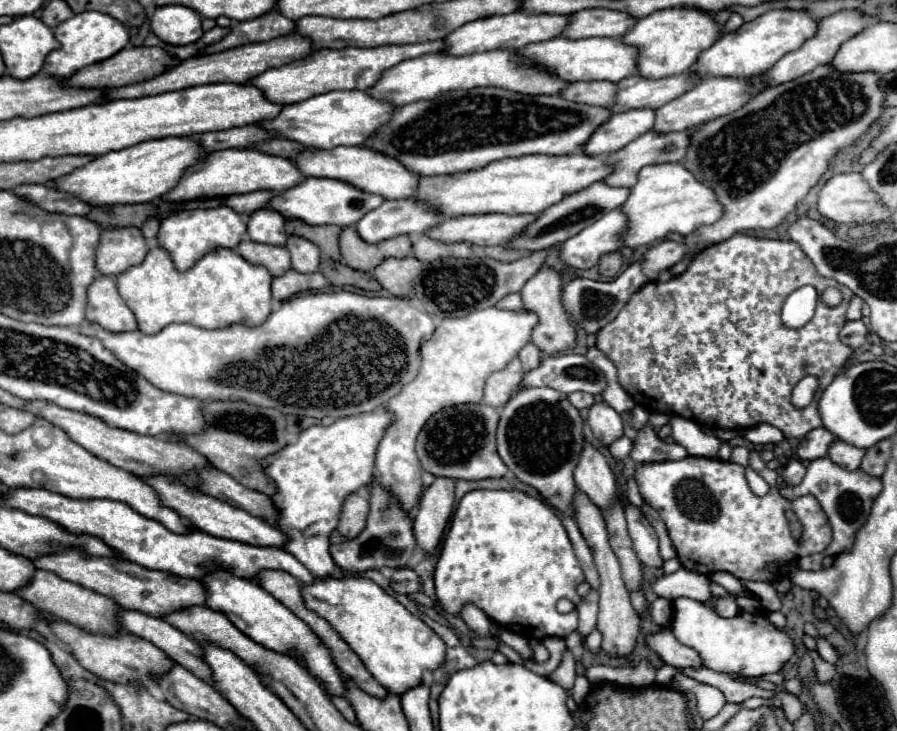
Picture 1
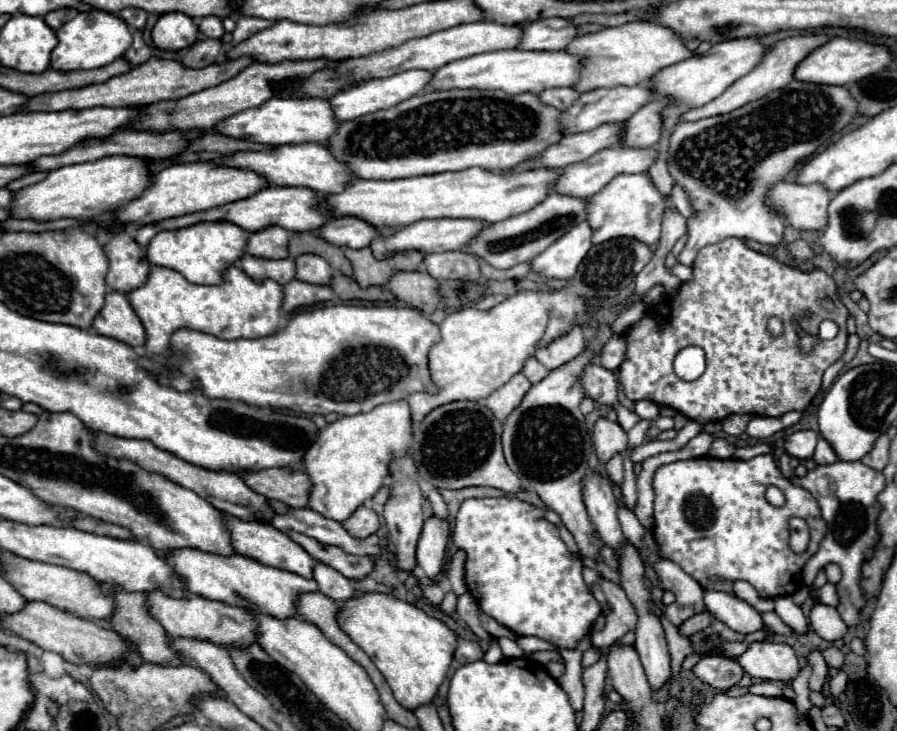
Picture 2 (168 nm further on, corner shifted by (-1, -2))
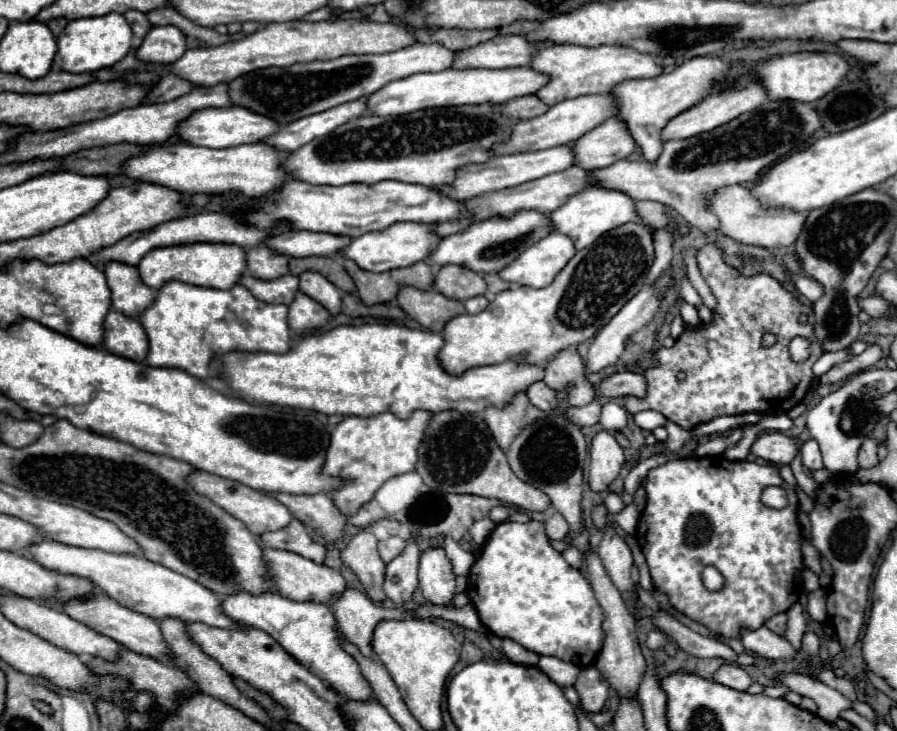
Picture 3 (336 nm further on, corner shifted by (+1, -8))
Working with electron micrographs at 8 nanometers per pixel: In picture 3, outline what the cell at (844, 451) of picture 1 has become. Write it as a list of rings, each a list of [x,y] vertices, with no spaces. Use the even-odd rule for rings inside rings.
[[[814,439],[802,443],[802,463],[806,469],[810,471],[816,471],[816,469],[824,469],[824,463],[822,463],[822,455],[820,455],[820,447]]]

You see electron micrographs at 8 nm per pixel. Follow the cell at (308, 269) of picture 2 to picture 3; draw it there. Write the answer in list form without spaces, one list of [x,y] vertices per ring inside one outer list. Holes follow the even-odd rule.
[[[304,271],[300,275],[300,291],[322,303],[332,315],[340,311],[340,291],[322,273]]]

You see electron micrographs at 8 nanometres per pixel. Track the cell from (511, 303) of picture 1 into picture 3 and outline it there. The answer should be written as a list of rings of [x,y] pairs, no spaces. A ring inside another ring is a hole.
[[[478,295],[478,297],[472,297],[472,299],[464,301],[464,309],[466,309],[468,313],[480,313],[480,311],[484,311],[486,307],[488,307],[488,299],[486,299],[484,295]]]

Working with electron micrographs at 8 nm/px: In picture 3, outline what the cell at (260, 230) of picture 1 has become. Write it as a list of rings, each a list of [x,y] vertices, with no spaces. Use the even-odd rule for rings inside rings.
[[[258,245],[248,251],[248,271],[258,279],[276,279],[288,273],[288,255],[282,255],[268,245]]]

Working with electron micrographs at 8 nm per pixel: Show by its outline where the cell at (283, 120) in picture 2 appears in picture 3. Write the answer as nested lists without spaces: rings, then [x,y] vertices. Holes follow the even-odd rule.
[[[226,107],[226,109],[202,109],[192,113],[186,121],[180,123],[178,135],[190,143],[190,145],[202,145],[212,149],[226,149],[226,147],[238,147],[238,145],[250,145],[260,143],[262,139],[274,135],[274,131],[280,131],[280,123],[272,117],[254,113],[246,107]]]

